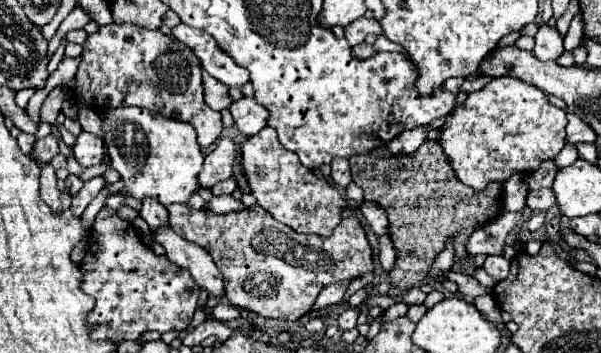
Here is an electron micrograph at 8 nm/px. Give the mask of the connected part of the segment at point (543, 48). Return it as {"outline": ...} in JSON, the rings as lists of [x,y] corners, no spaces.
{"outline":[[[541,25],[539,33],[535,35],[535,57],[539,57],[541,61],[557,61],[557,57],[565,51],[563,47],[563,35],[549,25]]]}

